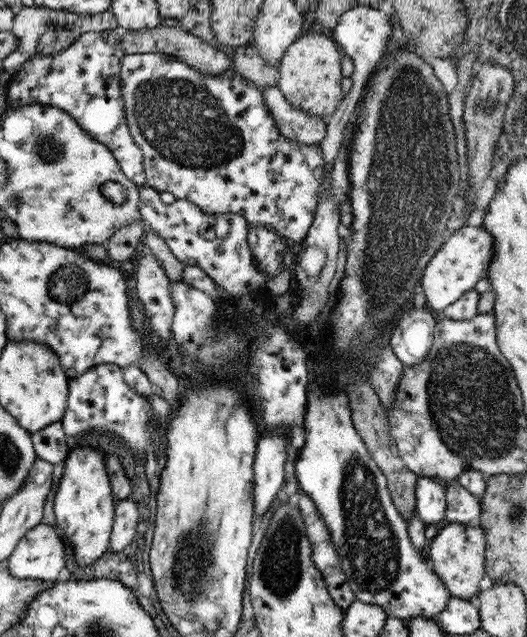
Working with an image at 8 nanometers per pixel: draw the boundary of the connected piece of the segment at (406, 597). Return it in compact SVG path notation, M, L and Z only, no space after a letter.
M319 369L310 380L304 421L308 438L297 450L298 458L295 461L299 490L304 491L318 507L318 513L332 535L332 543L338 551L342 571L354 597L363 603L376 605L386 616L404 621L411 617L433 618L439 615L446 608L451 598L450 593L432 569L426 554L420 553L412 545L407 522L402 519L390 497L386 476L372 458L366 442L354 428L346 390L338 385L334 377L327 375L324 369Z

